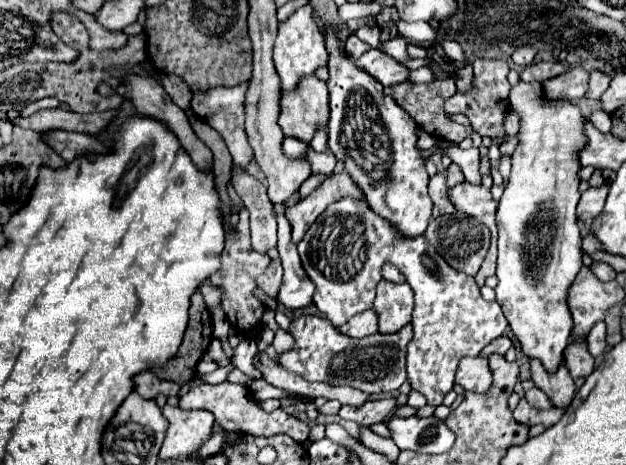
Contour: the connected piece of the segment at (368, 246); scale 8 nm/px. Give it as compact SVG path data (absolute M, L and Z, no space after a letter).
M344 196L332 202L304 234L298 254L306 274L316 284L316 308L336 326L373 306L376 282L382 280L384 264L394 264L406 276L415 299L414 340L406 354L408 380L432 406L440 406L442 398L452 390L460 358L478 356L508 326L500 304L486 302L474 278L450 268L424 236L408 238L400 234L394 224L372 212L364 200Z

